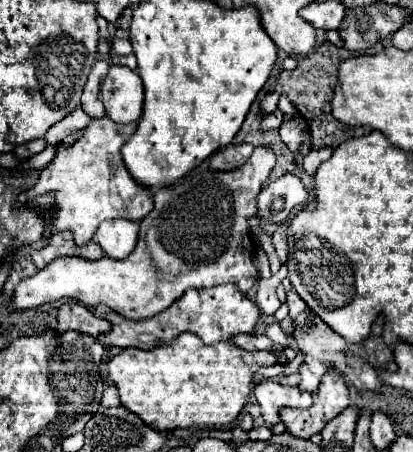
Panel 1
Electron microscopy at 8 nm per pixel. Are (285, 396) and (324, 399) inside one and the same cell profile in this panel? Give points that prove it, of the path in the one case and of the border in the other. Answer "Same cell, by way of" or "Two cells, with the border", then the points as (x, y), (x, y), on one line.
Two cells, with the border (281, 421), (279, 414), (281, 408), (309, 409), (313, 405), (313, 394)

